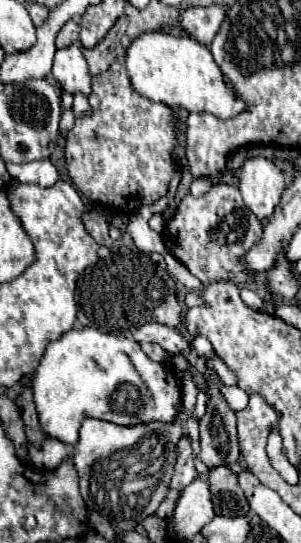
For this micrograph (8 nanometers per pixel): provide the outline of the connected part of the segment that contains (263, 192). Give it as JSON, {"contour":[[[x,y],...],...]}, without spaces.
{"contour":[[[253,157],[243,163],[239,175],[239,191],[245,205],[257,215],[257,219],[267,221],[281,201],[281,193],[285,189],[281,169],[265,157]]]}

